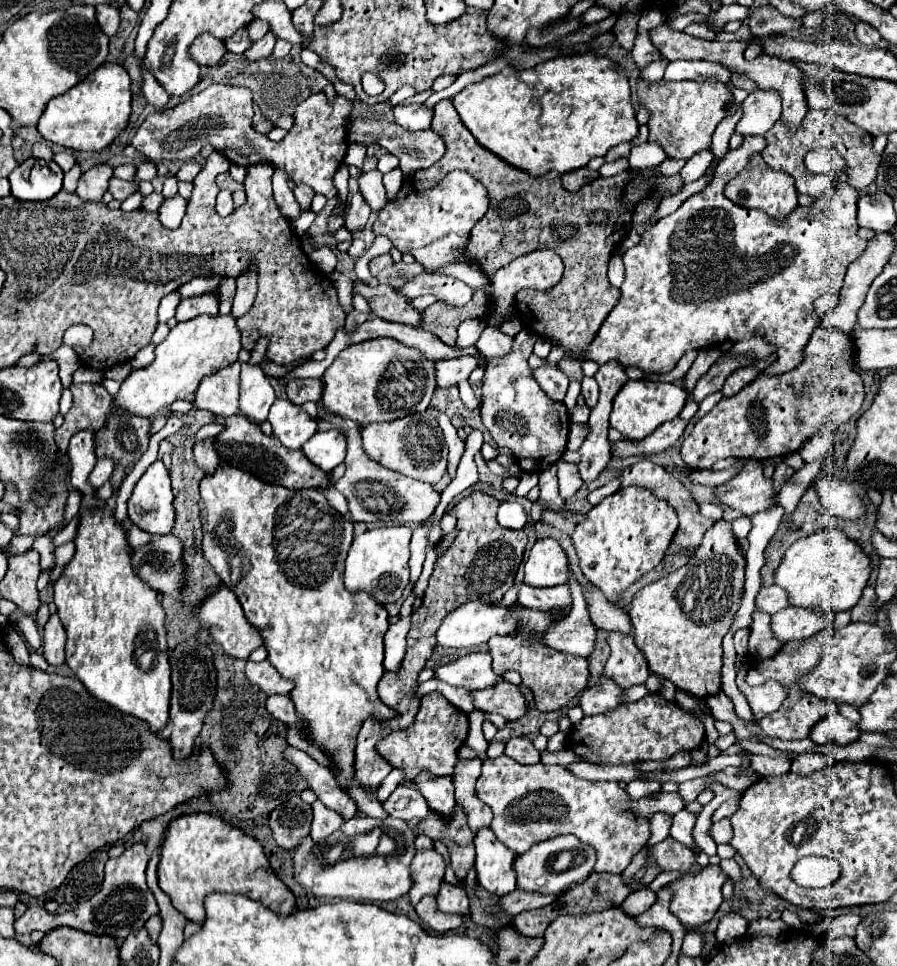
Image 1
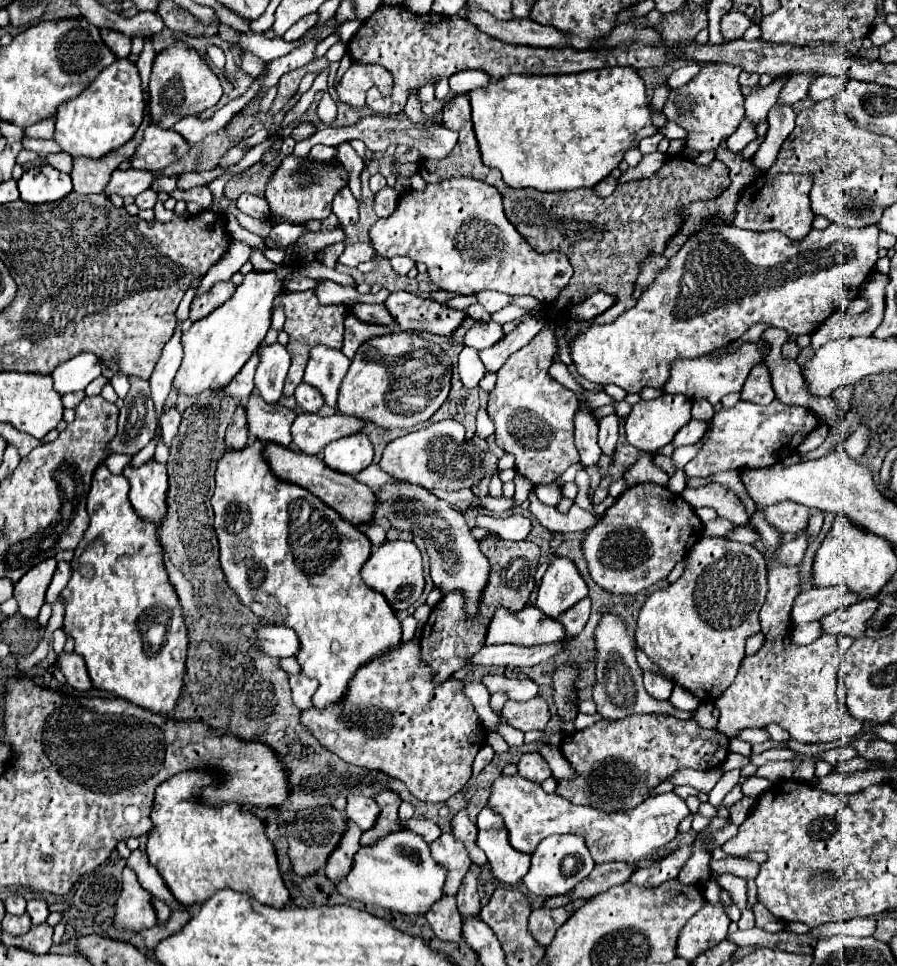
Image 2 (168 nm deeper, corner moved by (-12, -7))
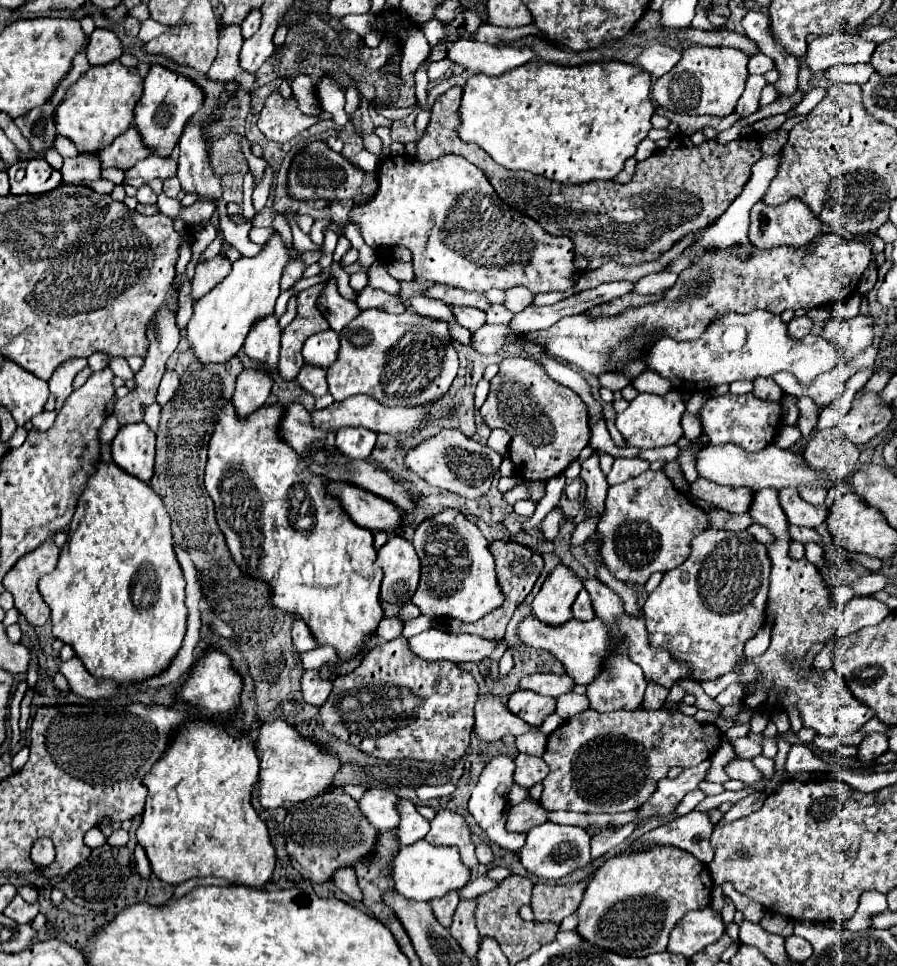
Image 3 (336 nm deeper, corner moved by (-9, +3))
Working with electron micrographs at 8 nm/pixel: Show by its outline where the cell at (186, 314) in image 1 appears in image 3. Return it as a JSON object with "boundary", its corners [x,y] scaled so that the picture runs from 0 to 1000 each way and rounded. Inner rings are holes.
{"boundary":[[[239,265],[236,269],[227,269],[219,275],[219,286],[214,290],[214,308],[221,311],[232,304],[243,292],[247,292],[256,282],[256,269],[252,265]]]}

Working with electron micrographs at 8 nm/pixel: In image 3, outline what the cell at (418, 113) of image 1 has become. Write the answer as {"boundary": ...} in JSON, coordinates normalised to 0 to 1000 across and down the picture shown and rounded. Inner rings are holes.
{"boundary":[[[457,25],[457,33],[448,43],[448,58],[446,58],[448,83],[455,89],[462,89],[462,75],[477,58],[479,58],[479,48],[473,33],[468,31],[466,25]]]}

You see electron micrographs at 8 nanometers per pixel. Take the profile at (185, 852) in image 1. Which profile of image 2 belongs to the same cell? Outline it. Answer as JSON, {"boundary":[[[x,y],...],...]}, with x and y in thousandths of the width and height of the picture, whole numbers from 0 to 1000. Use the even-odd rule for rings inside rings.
{"boundary":[[[211,797],[195,801],[175,816],[168,839],[173,857],[164,870],[166,894],[177,901],[188,921],[204,938],[224,938],[246,919],[258,919],[291,936],[318,940],[324,925],[311,905],[307,878],[295,865],[293,851],[280,841],[271,843],[264,832],[244,836],[217,832],[215,826],[233,810],[237,810],[235,799]]]}

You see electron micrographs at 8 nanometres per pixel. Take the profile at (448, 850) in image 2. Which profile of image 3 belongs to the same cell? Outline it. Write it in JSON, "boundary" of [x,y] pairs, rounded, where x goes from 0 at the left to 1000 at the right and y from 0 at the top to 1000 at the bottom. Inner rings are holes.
{"boundary":[[[488,839],[484,849],[479,851],[479,861],[475,863],[475,872],[486,876],[508,876],[513,880],[515,892],[524,899],[533,896],[533,888],[528,882],[526,859],[520,853],[517,845],[506,839]]]}

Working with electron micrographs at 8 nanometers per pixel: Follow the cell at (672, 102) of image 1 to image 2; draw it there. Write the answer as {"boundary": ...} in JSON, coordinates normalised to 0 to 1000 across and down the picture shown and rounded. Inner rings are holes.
{"boundary":[[[788,66],[768,87],[746,95],[746,101],[739,110],[739,118],[744,120],[744,124],[750,124],[764,133],[766,143],[761,147],[766,153],[777,155],[779,159],[799,155],[802,149],[824,133],[831,120],[826,89],[822,85],[824,77],[826,72],[822,68]]]}

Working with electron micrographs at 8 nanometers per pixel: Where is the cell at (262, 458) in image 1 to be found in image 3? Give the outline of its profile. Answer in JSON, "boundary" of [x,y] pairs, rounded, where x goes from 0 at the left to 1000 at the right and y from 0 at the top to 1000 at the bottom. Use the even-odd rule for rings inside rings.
{"boundary":[[[368,499],[366,507],[381,520],[386,532],[399,545],[415,551],[426,549],[444,553],[448,549],[448,530],[444,530],[444,526],[433,518],[415,513],[412,509],[397,505],[388,499]]]}

